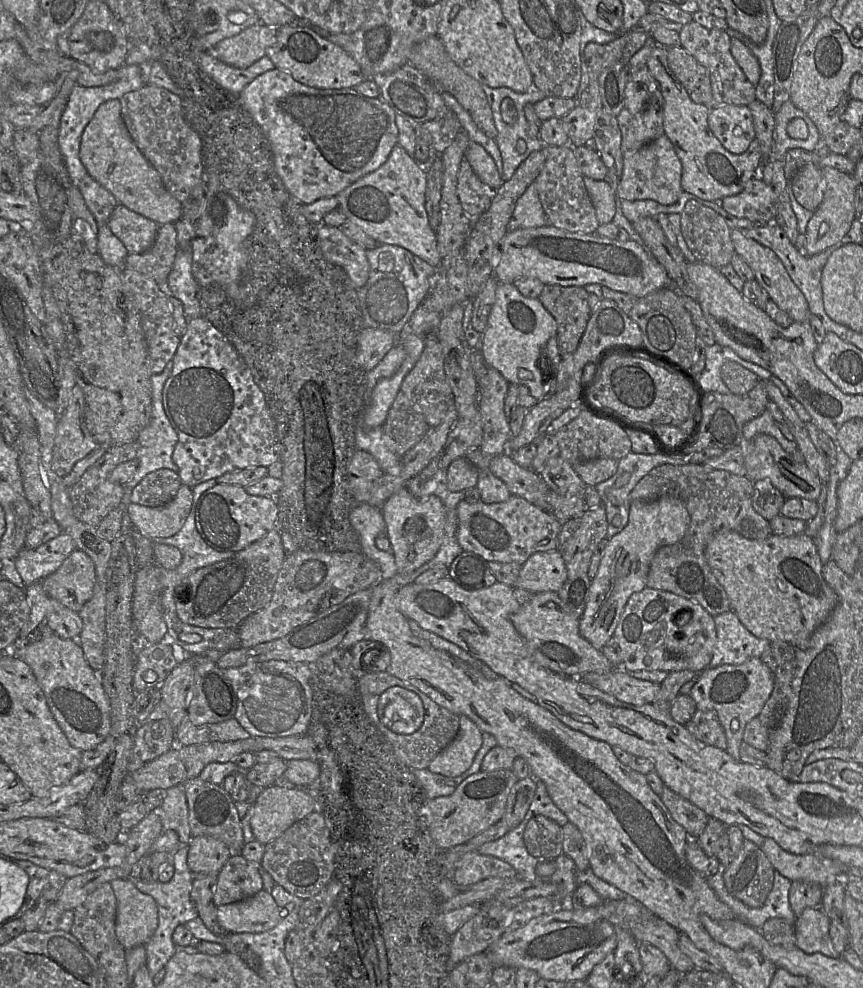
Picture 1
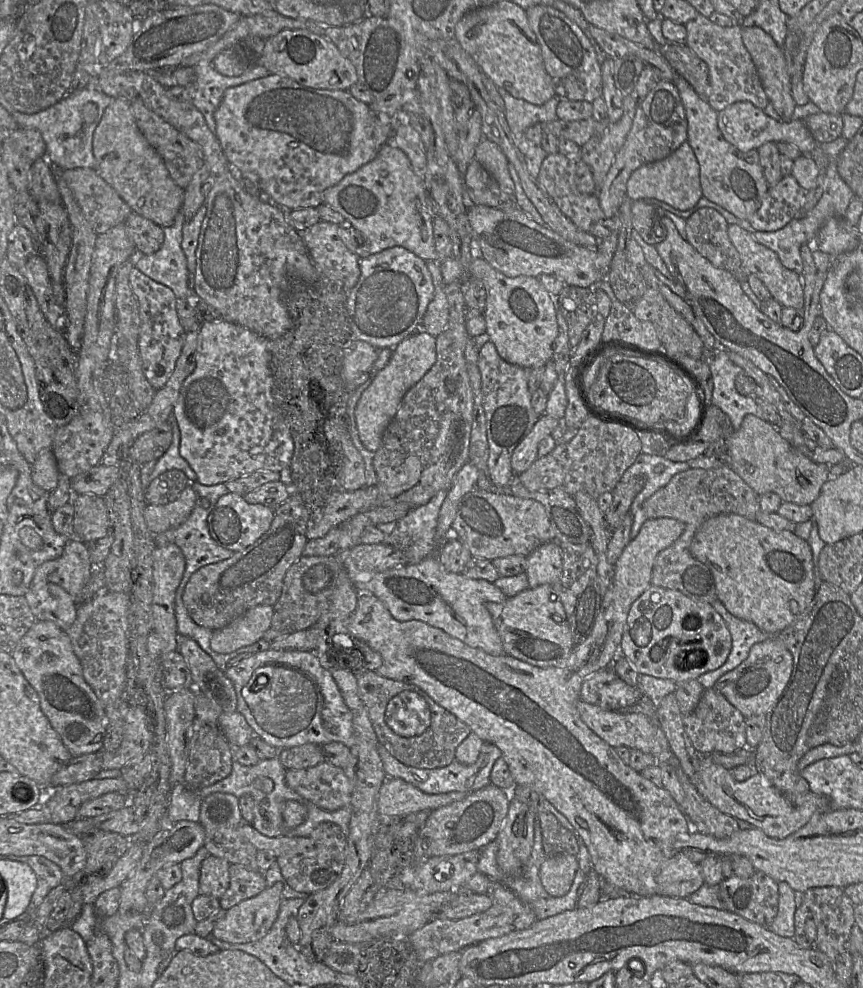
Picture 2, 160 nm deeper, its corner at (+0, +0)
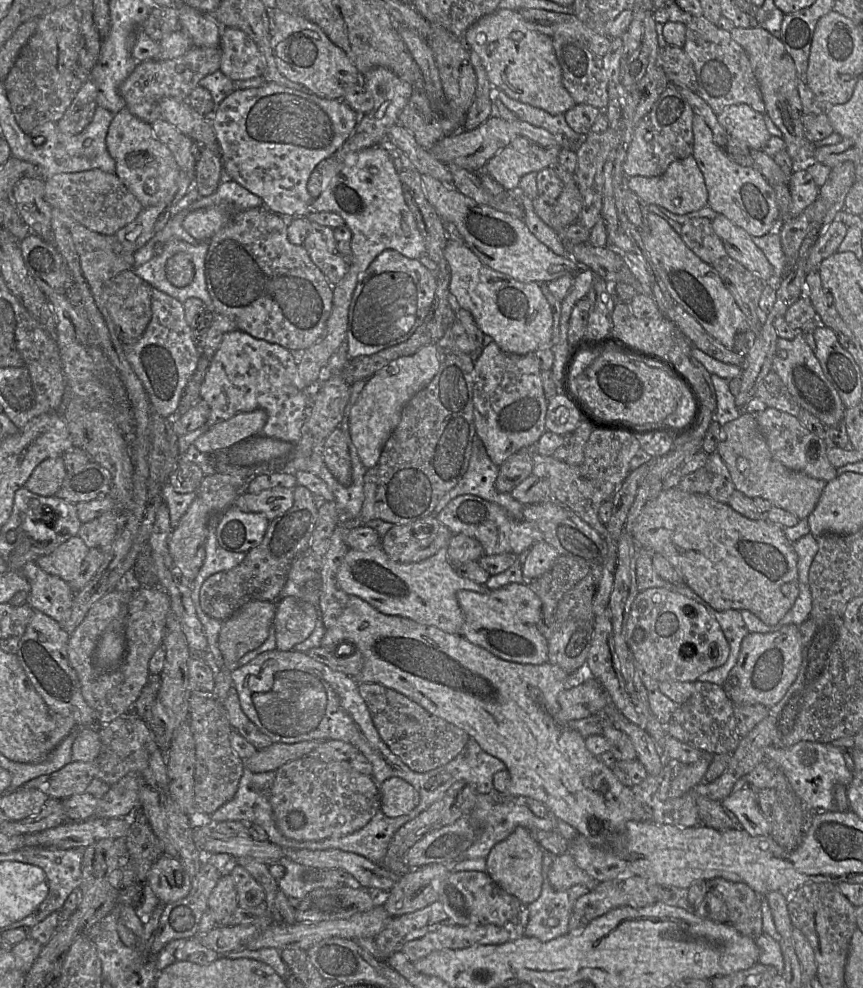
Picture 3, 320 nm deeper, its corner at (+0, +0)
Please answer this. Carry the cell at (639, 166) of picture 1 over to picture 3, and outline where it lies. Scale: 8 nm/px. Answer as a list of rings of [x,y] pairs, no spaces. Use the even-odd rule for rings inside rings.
[[[693,155],[673,161],[662,175],[632,176],[628,180],[628,187],[646,203],[663,206],[679,215],[699,210],[708,205],[704,177]]]

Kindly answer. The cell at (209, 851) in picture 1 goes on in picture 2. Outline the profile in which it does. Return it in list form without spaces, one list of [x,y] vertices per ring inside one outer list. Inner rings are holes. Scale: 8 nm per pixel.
[[[209,855],[201,863],[199,894],[220,899],[230,884],[229,862]]]

